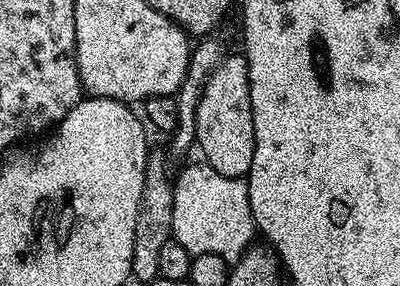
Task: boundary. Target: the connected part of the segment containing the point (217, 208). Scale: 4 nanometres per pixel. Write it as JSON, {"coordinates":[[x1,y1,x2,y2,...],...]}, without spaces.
{"coordinates":[[197,160,180,175,175,175,174,185,174,228,172,237,186,252,193,256,213,254,222,256,229,264,243,256,244,251,253,245,256,225,250,208,250,192,244,178,222,176,214,172,207,162]]}

